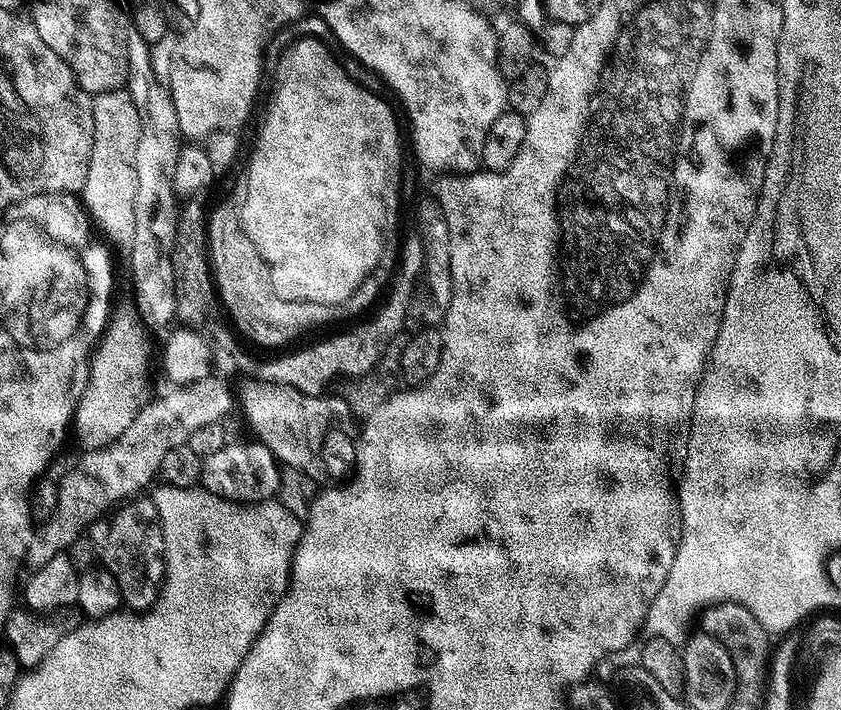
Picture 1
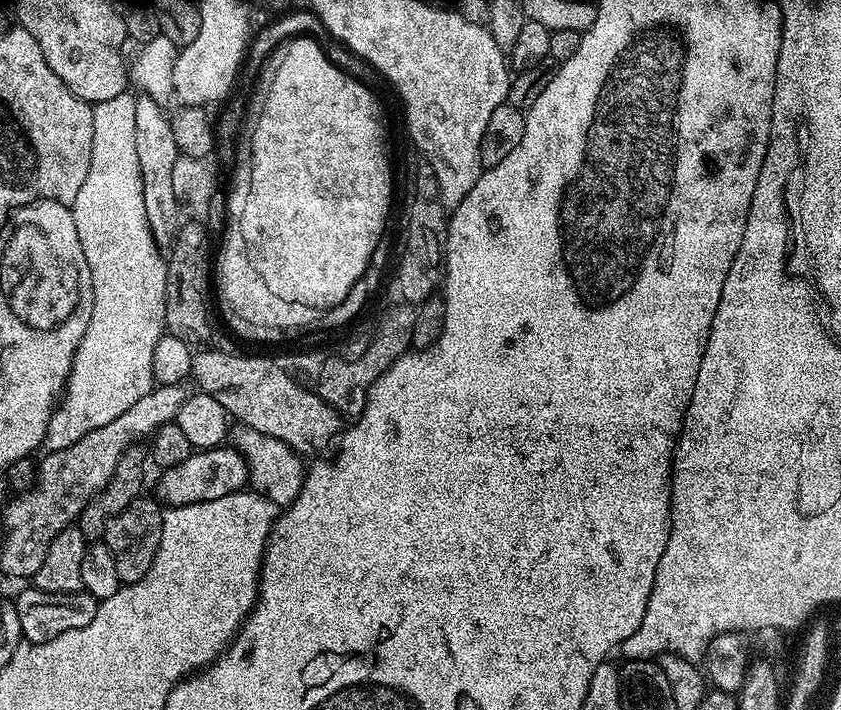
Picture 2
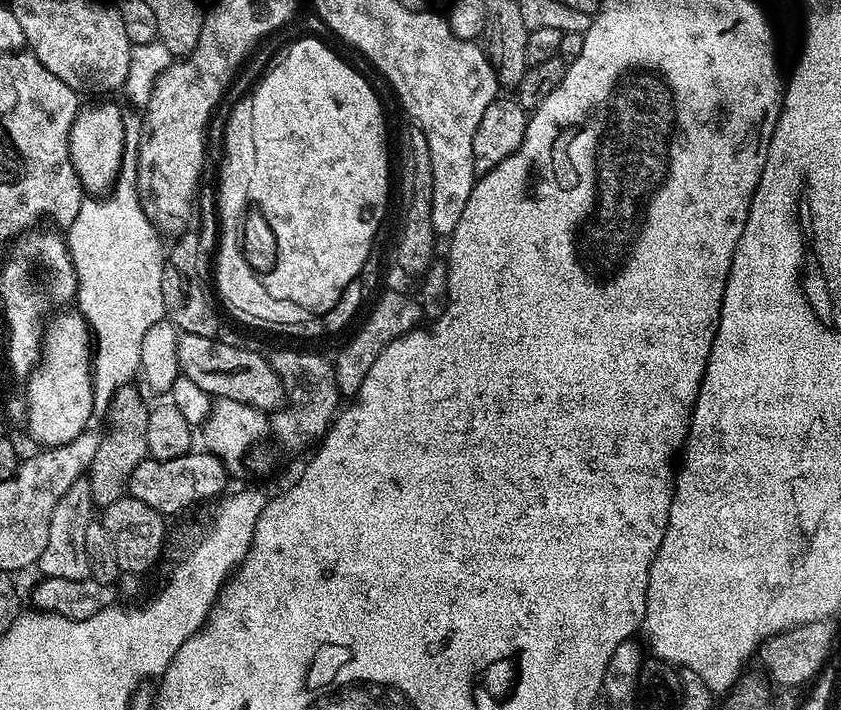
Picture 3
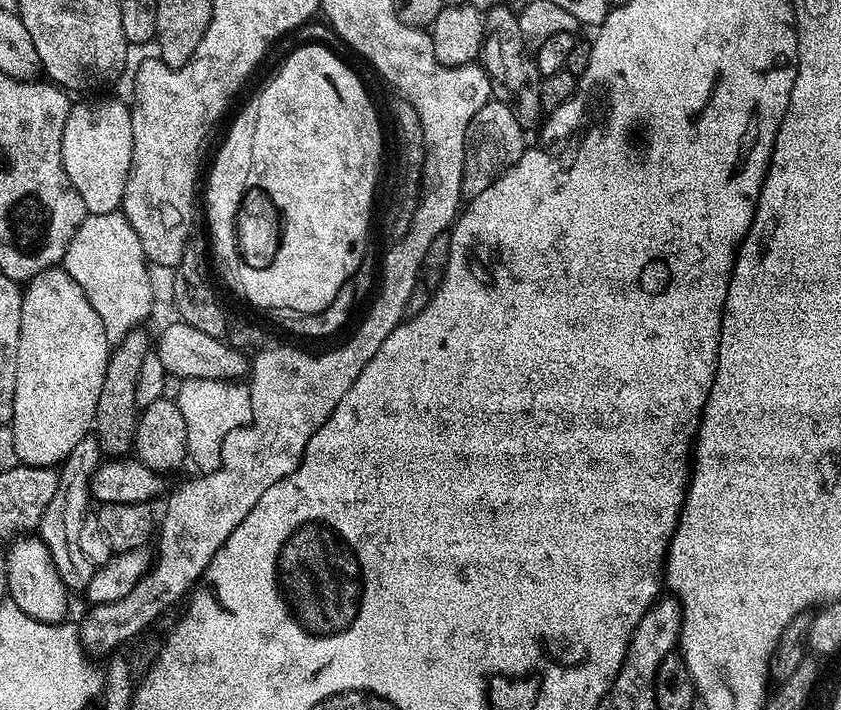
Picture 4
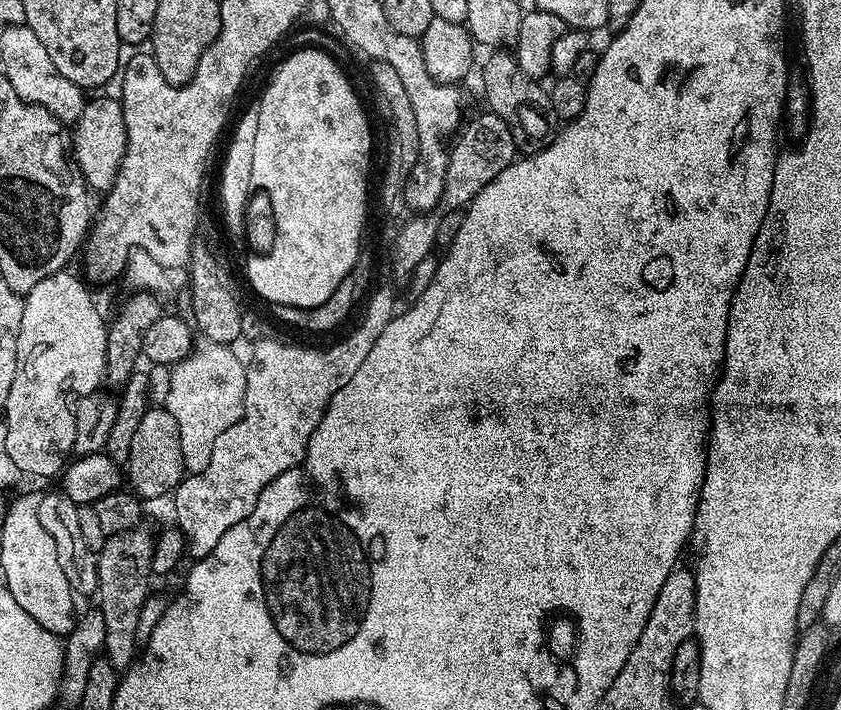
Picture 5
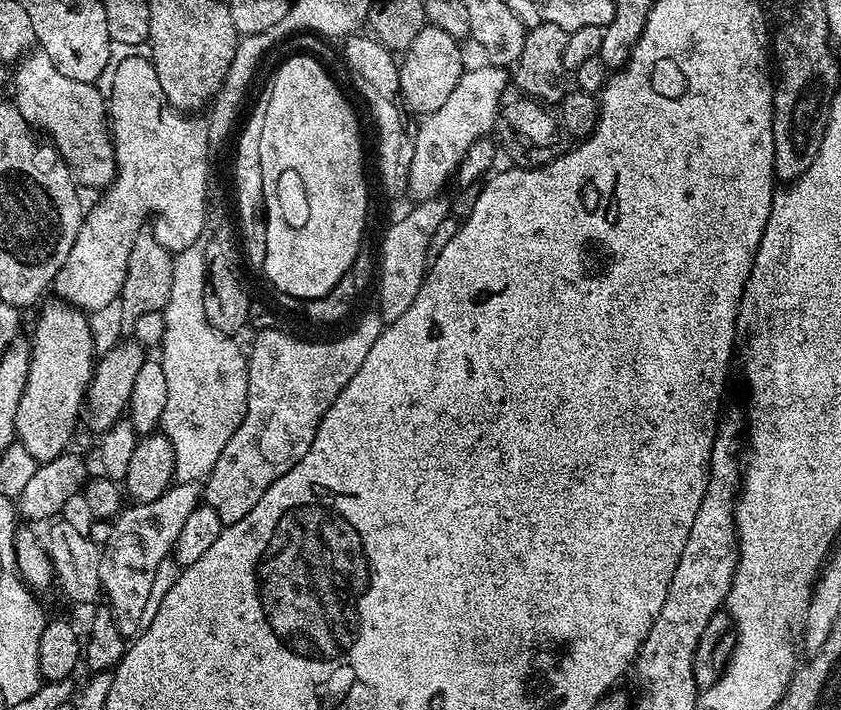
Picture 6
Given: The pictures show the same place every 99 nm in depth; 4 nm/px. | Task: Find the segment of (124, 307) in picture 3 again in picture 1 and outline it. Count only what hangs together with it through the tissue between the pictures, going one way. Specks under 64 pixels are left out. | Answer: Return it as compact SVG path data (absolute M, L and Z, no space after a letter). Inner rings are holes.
M126 90L119 92L101 92L93 99L94 110L94 146L90 154L90 166L86 170L86 182L82 193L82 203L97 229L104 231L103 239L112 244L131 245L134 238L134 194L138 190L138 178L132 163L138 147L138 110ZM128 312L125 316L113 315L108 326L96 345L88 366L88 385L80 401L76 403L74 417L74 440L81 444L81 449L101 448L112 444L134 422L134 418L143 410L150 399L148 393L148 363L152 360L152 348L148 345L148 336L142 325L136 321L136 316Z

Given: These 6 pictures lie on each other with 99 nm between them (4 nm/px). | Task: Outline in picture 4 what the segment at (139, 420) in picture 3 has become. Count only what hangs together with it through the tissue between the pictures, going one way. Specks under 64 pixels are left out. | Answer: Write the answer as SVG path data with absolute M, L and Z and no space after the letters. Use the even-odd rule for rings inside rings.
M143 327L135 328L126 338L111 349L102 392L94 411L94 435L100 441L100 450L108 458L124 458L133 451L135 442L138 409L138 377L142 370L142 361L150 355L150 336Z

